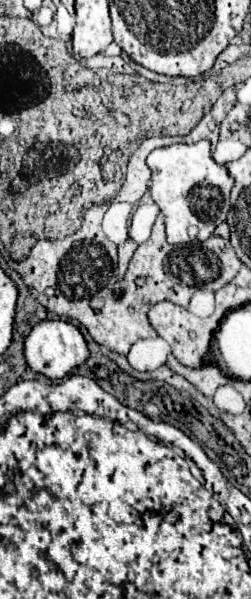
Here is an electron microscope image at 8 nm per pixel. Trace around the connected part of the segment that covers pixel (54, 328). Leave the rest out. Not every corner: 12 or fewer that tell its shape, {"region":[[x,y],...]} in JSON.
{"region":[[43,320],[25,338],[35,372],[61,380],[87,362],[77,326]]}

